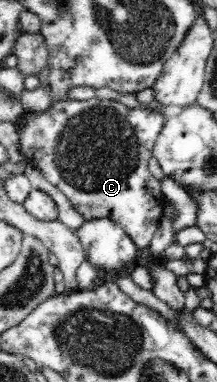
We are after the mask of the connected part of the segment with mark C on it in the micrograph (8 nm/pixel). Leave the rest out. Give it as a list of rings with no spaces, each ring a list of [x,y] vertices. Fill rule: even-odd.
[[[95,97],[82,101],[67,98],[41,113],[27,112],[16,128],[25,161],[61,190],[75,211],[87,221],[112,219],[142,249],[159,229],[166,201],[160,181],[147,167],[163,125],[163,113],[128,109],[119,101]]]

